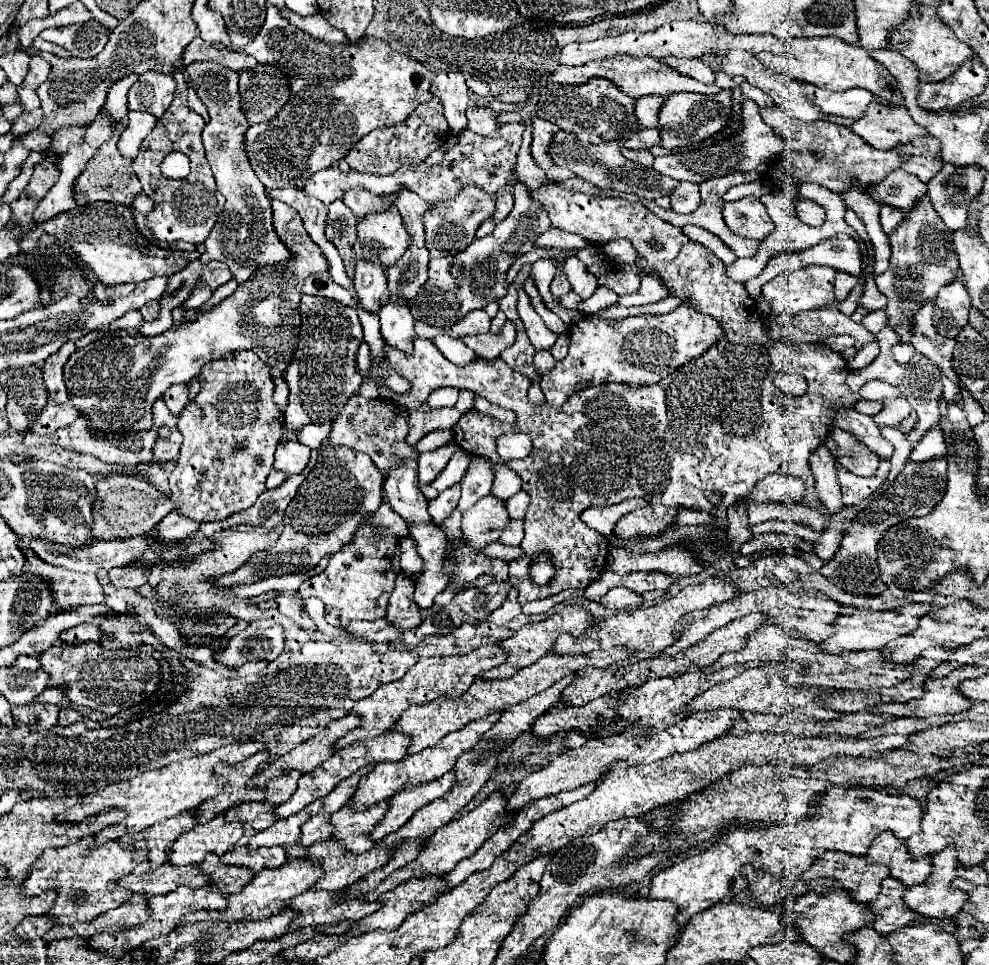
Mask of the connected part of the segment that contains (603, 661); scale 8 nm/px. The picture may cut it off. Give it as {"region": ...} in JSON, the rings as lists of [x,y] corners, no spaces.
{"region":[[[614,645],[608,651],[592,651],[592,653],[546,653],[544,657],[540,657],[536,663],[532,663],[530,667],[520,669],[514,677],[510,679],[500,679],[500,681],[486,681],[482,677],[474,677],[472,685],[468,687],[468,691],[464,691],[460,697],[450,699],[450,697],[438,697],[434,701],[422,703],[422,705],[412,705],[408,707],[408,711],[400,717],[400,721],[394,725],[396,731],[408,733],[412,735],[412,745],[408,749],[408,753],[418,753],[426,747],[436,745],[444,735],[448,735],[450,731],[462,729],[468,721],[474,719],[482,719],[488,713],[494,713],[498,709],[506,709],[512,707],[544,689],[548,689],[550,685],[554,685],[558,679],[582,669],[584,665],[592,665],[592,667],[606,667],[606,665],[620,665],[630,657],[630,649],[624,649],[622,645]]]}

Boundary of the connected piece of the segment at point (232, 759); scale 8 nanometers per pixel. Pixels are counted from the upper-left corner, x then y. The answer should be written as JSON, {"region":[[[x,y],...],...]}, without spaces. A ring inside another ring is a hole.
{"region":[[[248,739],[244,743],[230,743],[224,745],[220,749],[214,749],[210,753],[204,755],[194,755],[190,759],[184,759],[180,763],[170,763],[162,769],[152,769],[152,771],[142,771],[136,777],[128,779],[128,781],[118,781],[118,783],[110,783],[106,789],[86,795],[82,797],[72,809],[64,811],[58,821],[70,821],[70,823],[78,823],[88,815],[100,813],[104,809],[110,807],[122,807],[126,809],[128,817],[122,821],[124,827],[128,827],[130,831],[142,831],[150,825],[154,825],[156,821],[166,821],[170,817],[176,817],[178,813],[186,811],[186,809],[194,809],[198,807],[202,801],[216,797],[218,791],[224,789],[226,785],[226,777],[216,773],[216,765],[220,761],[228,761],[228,763],[236,763],[242,761],[258,751],[264,751],[264,745],[260,745],[254,739]]]}

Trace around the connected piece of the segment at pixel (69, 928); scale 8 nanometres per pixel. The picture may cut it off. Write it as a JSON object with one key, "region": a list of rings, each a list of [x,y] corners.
{"region":[[[132,895],[120,907],[98,915],[94,921],[76,923],[76,925],[54,925],[48,933],[44,933],[46,941],[64,939],[64,937],[92,937],[102,931],[118,931],[124,927],[134,927],[136,923],[144,923],[148,919],[148,897],[146,895]]]}

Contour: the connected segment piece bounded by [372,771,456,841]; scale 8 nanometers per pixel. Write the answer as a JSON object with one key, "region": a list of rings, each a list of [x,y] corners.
{"region":[[[450,771],[444,777],[438,777],[434,781],[428,781],[428,783],[406,785],[390,801],[390,809],[384,815],[384,819],[380,821],[380,825],[376,825],[372,837],[376,841],[380,841],[386,835],[394,833],[396,829],[400,829],[400,825],[408,823],[408,817],[412,817],[412,813],[416,813],[416,809],[422,809],[424,805],[428,805],[428,801],[434,801],[434,799],[442,797],[444,793],[448,793],[448,789],[454,783],[456,783],[456,773]]]}

